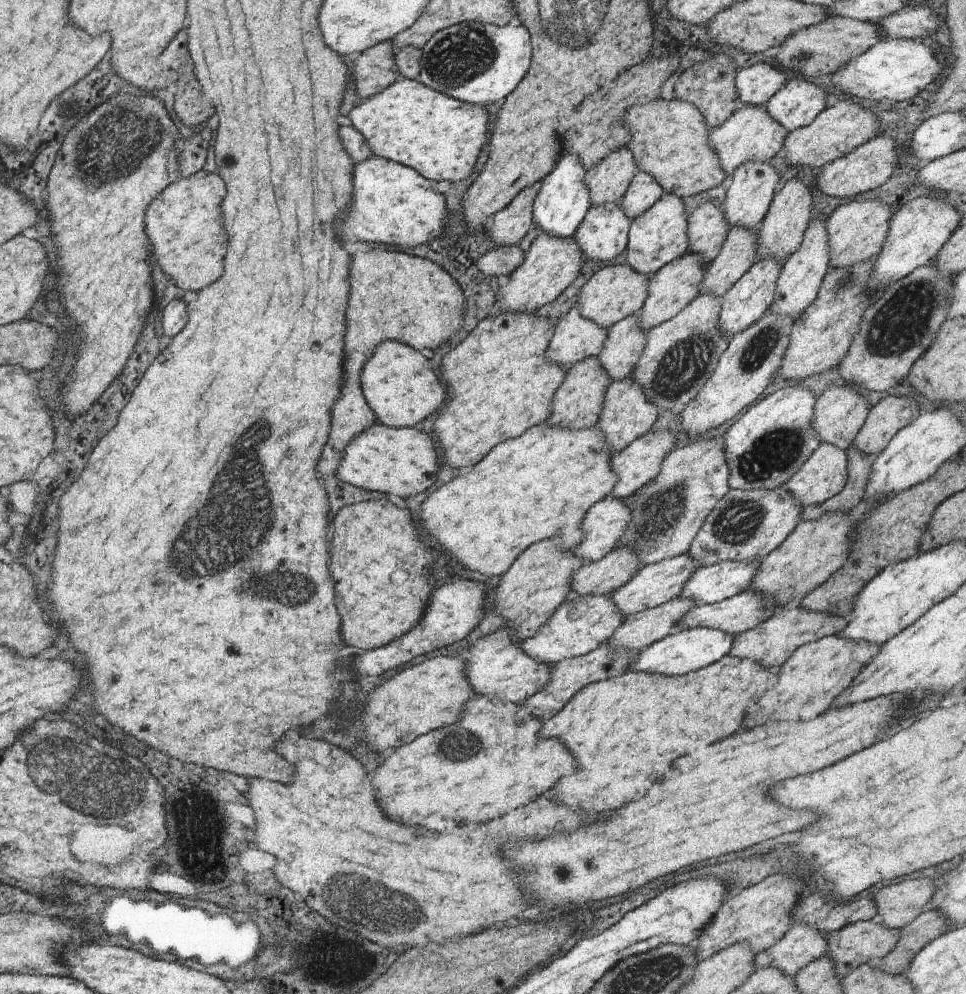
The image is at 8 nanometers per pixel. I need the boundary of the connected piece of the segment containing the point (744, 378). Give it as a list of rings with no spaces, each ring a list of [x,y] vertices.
[[[767,310],[751,327],[736,333],[719,360],[712,378],[680,413],[680,424],[688,434],[704,434],[740,414],[750,406],[775,378],[788,348],[795,319]]]

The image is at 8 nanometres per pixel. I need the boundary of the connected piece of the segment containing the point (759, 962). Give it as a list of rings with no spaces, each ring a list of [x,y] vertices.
[[[794,922],[776,944],[756,954],[755,970],[776,967],[794,977],[801,968],[827,954],[830,934],[808,923]]]

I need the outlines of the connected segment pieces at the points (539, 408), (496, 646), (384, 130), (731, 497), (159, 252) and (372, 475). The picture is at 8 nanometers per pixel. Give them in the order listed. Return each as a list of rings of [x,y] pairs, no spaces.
[[[502,312],[488,316],[442,358],[445,382],[449,384],[449,404],[444,405],[433,430],[442,442],[444,462],[452,468],[468,470],[468,466],[478,464],[494,446],[523,435],[528,428],[543,423],[551,415],[555,392],[568,371],[547,357],[549,342],[560,320],[538,316],[536,312]]]
[[[508,625],[504,629],[486,635],[481,640],[477,640],[474,646],[465,652],[467,660],[467,677],[471,681],[471,687],[475,693],[487,696],[489,699],[496,701],[504,701],[508,699],[513,703],[523,703],[528,697],[540,692],[551,679],[551,668],[549,664],[533,659],[523,651],[522,641],[518,642],[513,639],[515,630],[513,625]]]
[[[399,78],[382,92],[363,100],[350,112],[350,120],[368,138],[374,156],[408,165],[434,182],[466,180],[488,136],[488,112],[484,105],[464,102],[415,79]]]
[[[785,487],[772,490],[731,488],[722,497],[722,500],[718,501],[718,504],[700,527],[698,534],[691,542],[688,554],[700,559],[704,566],[731,560],[758,562],[767,557],[773,550],[776,550],[792,534],[798,523],[805,520],[805,510],[803,504],[798,499],[794,499]]]
[[[202,172],[189,177],[181,177],[171,184],[147,207],[148,238],[152,241],[153,256],[168,278],[173,278],[177,286],[184,290],[202,290],[216,282],[224,272],[224,256],[228,250],[228,234],[222,226],[222,200],[226,198],[226,184],[216,174]]]
[[[378,422],[352,439],[335,475],[358,488],[403,501],[436,484],[438,454],[434,440],[426,436],[426,432],[420,432],[415,427],[389,427]]]

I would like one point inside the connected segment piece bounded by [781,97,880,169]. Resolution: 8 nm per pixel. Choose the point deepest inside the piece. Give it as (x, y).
(838, 130)

